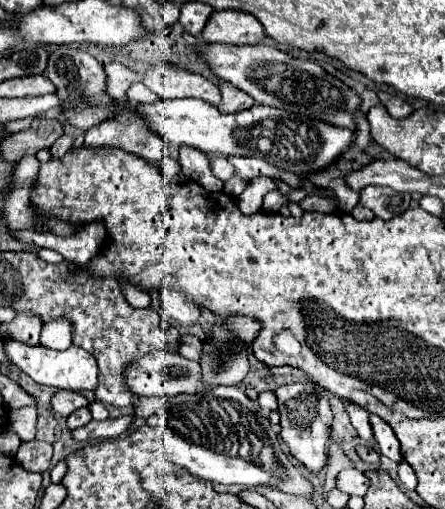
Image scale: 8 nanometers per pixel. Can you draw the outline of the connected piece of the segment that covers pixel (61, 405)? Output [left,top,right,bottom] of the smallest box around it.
[51,390,89,416]

